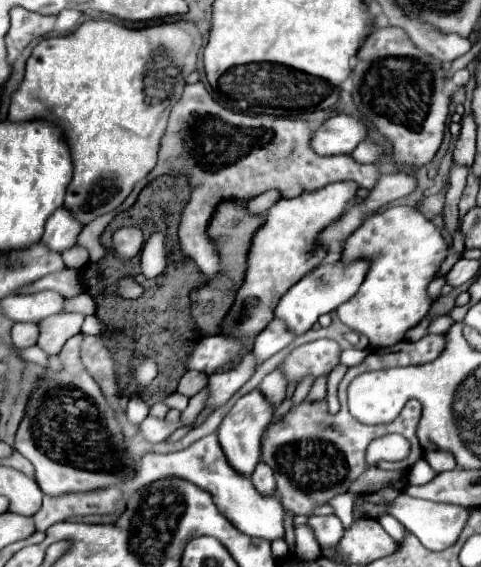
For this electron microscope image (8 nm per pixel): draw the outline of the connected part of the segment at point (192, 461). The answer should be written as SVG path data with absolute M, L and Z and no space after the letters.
M210 433L206 437L202 437L200 441L192 443L188 449L176 451L176 453L146 453L142 457L142 465L140 471L136 475L134 481L124 483L122 491L136 491L144 485L150 485L158 479L184 479L204 491L208 491L218 507L218 511L230 519L230 523L234 523L236 529L240 529L242 533L250 535L250 537L258 537L258 539L266 539L266 541L276 541L276 539L284 539L284 511L282 511L282 503L278 503L278 497L262 497L258 495L258 491L254 491L254 485L250 483L250 477L242 477L236 471L232 471L232 467L226 463L226 457L222 455L220 443L218 443L218 435Z

